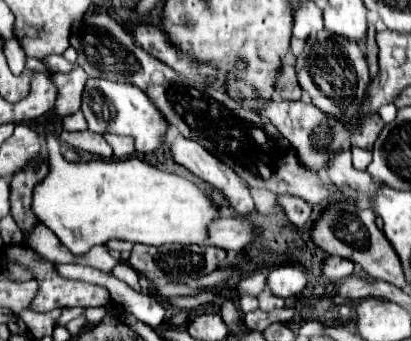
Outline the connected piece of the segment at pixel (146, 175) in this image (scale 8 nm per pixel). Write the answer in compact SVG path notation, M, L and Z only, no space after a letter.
M52 112L46 116L46 150L50 174L34 188L34 202L32 210L38 216L38 220L48 226L62 244L76 256L84 256L90 252L90 248L98 244L106 244L112 238L128 240L128 242L142 242L150 246L162 246L168 242L176 244L206 244L208 242L208 228L210 224L220 218L216 202L194 182L172 174L158 170L156 166L150 166L138 156L132 158L112 158L112 160L90 160L90 162L66 162L60 154L60 143L56 138L56 118L52 118Z

